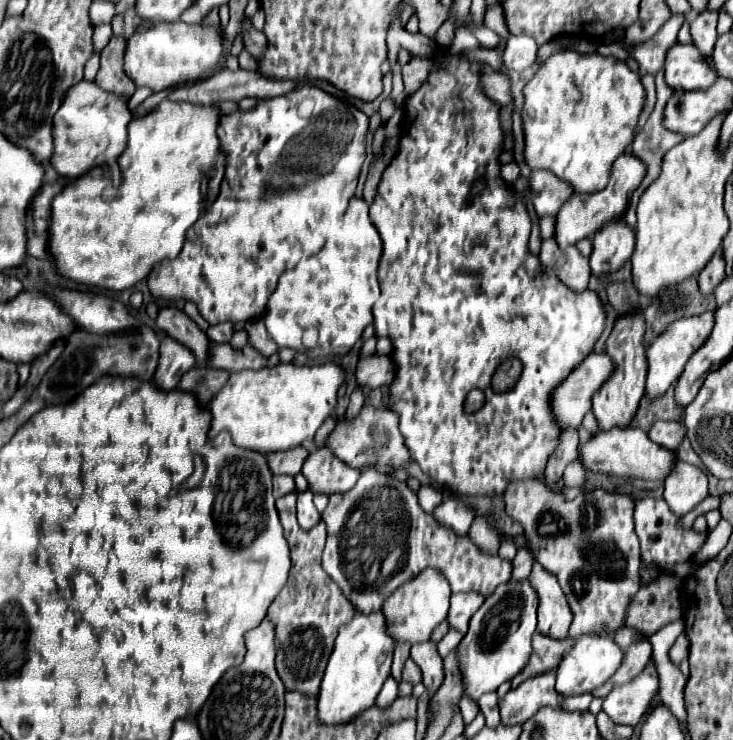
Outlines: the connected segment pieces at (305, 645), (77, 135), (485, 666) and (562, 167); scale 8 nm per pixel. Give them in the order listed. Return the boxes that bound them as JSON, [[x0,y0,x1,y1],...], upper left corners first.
[[266,492,356,696],[50,80,132,178],[456,580,536,700],[524,50,646,192]]

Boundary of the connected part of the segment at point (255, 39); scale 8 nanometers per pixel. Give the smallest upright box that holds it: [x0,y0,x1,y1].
[244,30,268,58]

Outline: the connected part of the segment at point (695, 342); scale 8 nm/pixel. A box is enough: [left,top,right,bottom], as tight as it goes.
[646,310,714,398]

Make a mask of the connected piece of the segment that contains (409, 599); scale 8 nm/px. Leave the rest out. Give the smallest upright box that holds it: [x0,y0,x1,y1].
[382,568,450,644]

